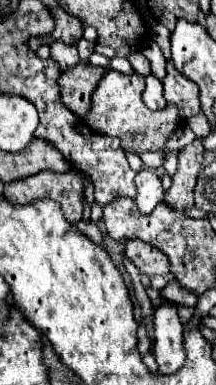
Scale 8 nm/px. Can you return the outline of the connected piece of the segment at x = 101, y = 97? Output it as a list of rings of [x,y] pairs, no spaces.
[[[108,70],[104,74],[104,78],[98,82],[98,88],[94,90],[90,112],[84,118],[86,124],[90,128],[98,130],[100,134],[118,136],[122,140],[124,152],[142,154],[148,150],[162,150],[168,140],[168,134],[180,126],[178,110],[176,110],[176,106],[170,104],[170,106],[166,106],[166,110],[154,112],[144,104],[142,92],[144,92],[144,76],[140,76],[140,74],[126,76],[122,72]]]

